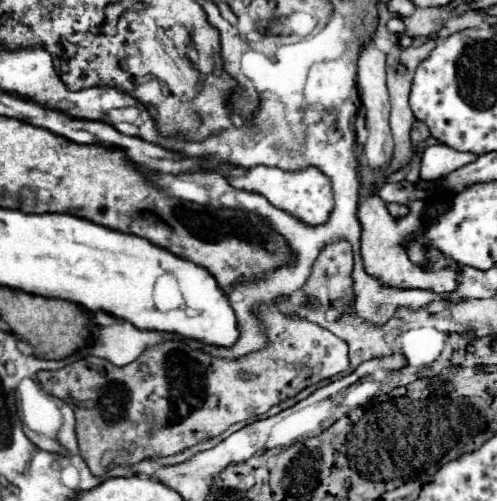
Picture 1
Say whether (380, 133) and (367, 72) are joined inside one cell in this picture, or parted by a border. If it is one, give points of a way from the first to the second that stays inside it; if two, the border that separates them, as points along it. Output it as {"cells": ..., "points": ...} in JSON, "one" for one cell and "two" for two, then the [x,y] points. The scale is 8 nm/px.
{"cells":"one","points":[[375,103]]}

